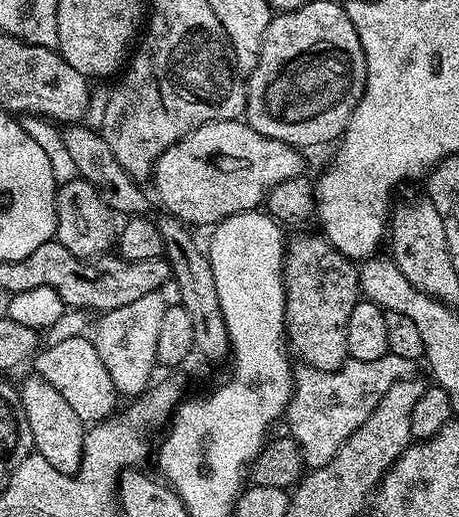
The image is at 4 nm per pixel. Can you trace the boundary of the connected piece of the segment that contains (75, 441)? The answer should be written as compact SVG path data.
M31 376L24 383L19 383L20 407L24 409L26 420L30 424L30 436L35 453L42 455L58 472L76 474L84 455L84 431L86 423L80 419L78 412L46 379Z

